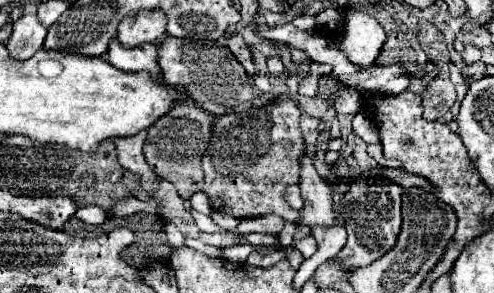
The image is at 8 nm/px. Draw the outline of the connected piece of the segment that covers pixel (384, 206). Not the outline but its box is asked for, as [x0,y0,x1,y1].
[333,177,403,269]

